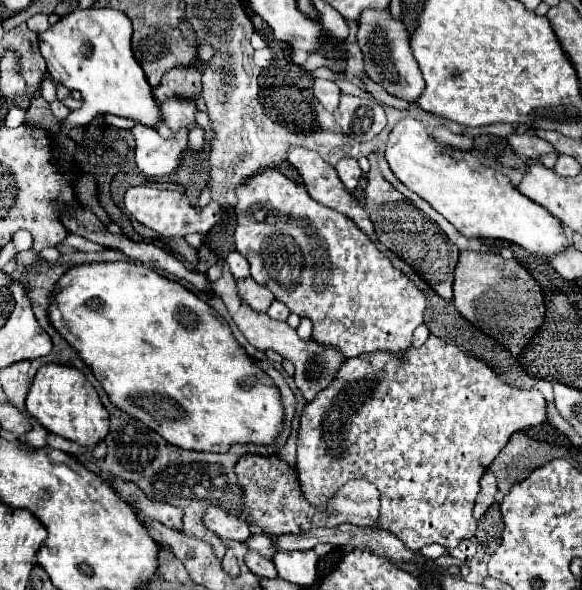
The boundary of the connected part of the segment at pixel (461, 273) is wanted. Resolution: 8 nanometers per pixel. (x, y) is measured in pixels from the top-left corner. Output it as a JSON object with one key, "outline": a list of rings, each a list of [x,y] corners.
{"outline":[[[461,253],[455,269],[453,303],[467,321],[497,339],[515,357],[523,353],[523,347],[533,339],[545,317],[539,283],[515,259],[507,261],[497,253]]]}

